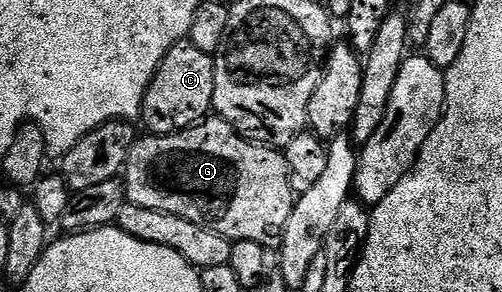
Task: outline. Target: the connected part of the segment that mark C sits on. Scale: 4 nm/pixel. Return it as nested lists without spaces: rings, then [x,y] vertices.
[[[187,40],[177,42],[174,48],[168,50],[168,55],[162,60],[162,64],[156,70],[152,82],[148,85],[148,91],[144,97],[144,109],[142,122],[149,126],[153,135],[177,134],[180,130],[188,130],[209,117],[214,100],[214,80],[216,79],[216,63],[213,55],[194,48],[194,44]]]

